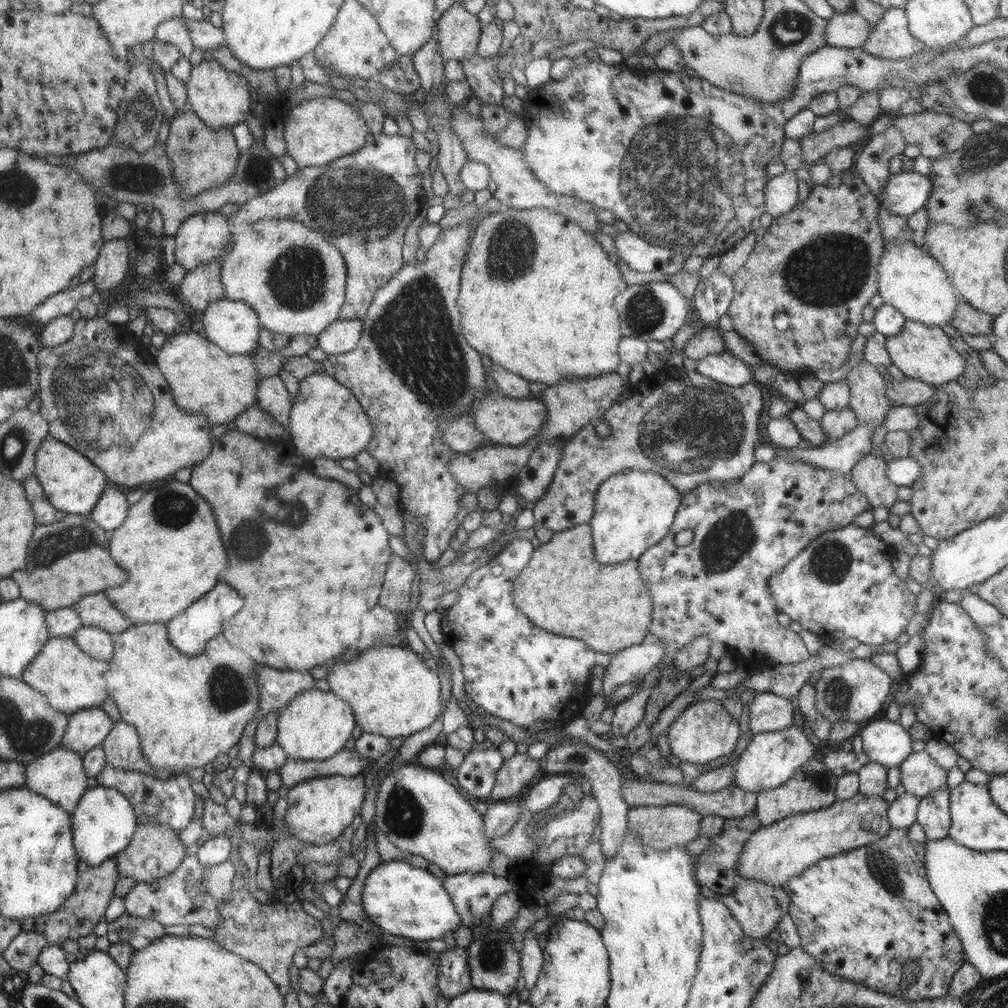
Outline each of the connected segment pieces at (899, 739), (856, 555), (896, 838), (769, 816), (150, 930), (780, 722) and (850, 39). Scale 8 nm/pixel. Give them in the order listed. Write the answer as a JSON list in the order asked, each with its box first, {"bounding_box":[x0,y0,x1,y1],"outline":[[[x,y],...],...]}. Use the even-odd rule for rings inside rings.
[{"bounding_box":[858,719,913,769],"outline":[[[879,719],[864,723],[858,733],[869,760],[888,769],[900,766],[913,753],[910,733],[898,721]]]},{"bounding_box":[767,525,916,645],"outline":[[[848,525],[824,532],[790,561],[784,569],[772,576],[767,586],[772,592],[779,612],[799,622],[804,630],[814,632],[825,641],[856,638],[862,644],[882,645],[894,642],[916,612],[916,598],[892,569],[897,549],[883,542],[871,528]]]},{"bounding_box":[782,828,966,1001],"outline":[[[891,828],[886,836],[867,844],[866,846],[819,860],[802,874],[793,876],[782,887],[789,896],[790,904],[787,912],[795,920],[795,925],[797,926],[799,935],[801,936],[801,945],[799,947],[803,948],[804,952],[812,955],[816,960],[819,960],[819,963],[825,971],[863,984],[874,991],[884,992],[885,994],[890,994],[892,996],[898,996],[900,995],[900,992],[902,992],[900,991],[900,979],[902,978],[903,971],[902,964],[915,962],[920,965],[922,972],[924,972],[924,968],[926,968],[926,972],[928,972],[928,998],[918,997],[916,998],[916,1001],[933,1000],[947,996],[953,974],[962,964],[964,964],[964,962],[966,962],[966,956],[963,952],[961,940],[958,938],[956,931],[953,929],[953,926],[949,921],[949,916],[946,914],[944,908],[942,908],[938,897],[934,894],[934,891],[929,885],[924,864],[924,855],[925,843],[912,842],[907,835],[907,828],[903,828],[902,830]]]},{"bounding_box":[754,758,837,827],"outline":[[[811,758],[796,770],[788,782],[773,790],[758,793],[754,814],[759,819],[760,826],[767,827],[802,812],[826,809],[837,802],[836,783],[837,776],[823,763],[823,760]]]},{"bounding_box":[106,913,166,951],"outline":[[[124,913],[107,924],[106,936],[110,944],[125,942],[138,951],[166,935],[165,927],[155,920]]]},{"bounding_box":[748,692,794,733],"outline":[[[757,692],[749,700],[748,722],[753,733],[776,732],[794,725],[793,698],[773,692]]]},{"bounding_box":[824,8,871,48],"outline":[[[854,8],[843,13],[835,13],[827,19],[824,40],[827,46],[836,48],[861,48],[866,43],[871,27]]]}]

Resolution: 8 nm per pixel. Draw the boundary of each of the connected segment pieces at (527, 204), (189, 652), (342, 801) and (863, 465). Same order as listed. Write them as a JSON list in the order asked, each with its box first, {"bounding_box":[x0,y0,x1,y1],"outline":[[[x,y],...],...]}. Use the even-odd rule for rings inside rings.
[{"bounding_box":[451,106,600,232],"outline":[[[455,106],[454,116],[451,119],[452,130],[460,139],[462,148],[469,161],[485,164],[490,171],[488,189],[505,208],[516,210],[530,210],[534,208],[547,208],[565,216],[568,220],[579,224],[588,232],[600,232],[600,223],[594,214],[592,203],[578,200],[573,196],[557,195],[543,184],[533,172],[530,172],[528,163],[525,161],[523,152],[515,148],[503,145],[496,134],[488,134],[479,116],[472,116],[466,112],[466,107]]]},{"bounding_box":[166,582,244,657],"outline":[[[220,582],[211,592],[204,595],[202,599],[191,604],[183,614],[166,624],[171,644],[176,646],[180,653],[188,657],[202,655],[202,652],[207,649],[207,644],[223,632],[223,624],[233,616],[236,616],[236,612],[242,608],[242,604],[244,602],[238,596],[238,592],[234,588],[230,588],[228,584]]]},{"bounding_box":[283,774,366,845],"outline":[[[362,774],[349,777],[332,775],[308,779],[289,788],[288,798],[286,798],[287,811],[283,819],[293,841],[296,840],[300,843],[322,845],[331,843],[335,838],[339,838],[340,834],[344,832],[344,828],[350,826],[352,820],[354,820],[358,814],[361,814],[360,806],[362,806],[362,802],[364,802],[364,790],[366,790],[364,779],[365,778],[362,778]]]},{"bounding_box":[850,454,899,508],"outline":[[[868,454],[850,472],[854,486],[869,500],[873,508],[890,508],[899,500],[896,494],[898,486],[885,477],[886,465],[887,462],[882,457]]]}]

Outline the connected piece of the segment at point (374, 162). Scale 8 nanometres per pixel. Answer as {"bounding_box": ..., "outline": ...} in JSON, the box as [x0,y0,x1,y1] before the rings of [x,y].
{"bounding_box":[228,133,425,322],"outline":[[[380,133],[368,136],[367,146],[355,154],[340,157],[322,167],[300,167],[298,172],[290,174],[283,183],[277,184],[263,195],[248,199],[240,205],[237,212],[228,216],[232,236],[228,250],[233,247],[235,239],[246,227],[264,218],[298,220],[308,228],[316,228],[316,232],[324,232],[324,236],[328,236],[328,240],[336,244],[336,248],[343,253],[347,265],[346,303],[338,320],[363,322],[375,292],[405,265],[402,259],[404,230],[416,218],[425,199],[422,174],[416,164],[416,155],[416,146],[412,139],[404,138],[401,134]]]}

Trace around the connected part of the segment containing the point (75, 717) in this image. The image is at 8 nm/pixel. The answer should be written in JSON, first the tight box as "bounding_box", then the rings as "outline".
{"bounding_box":[60,708,114,755],"outline":[[[102,708],[80,710],[67,717],[70,722],[60,746],[81,755],[100,746],[114,726]]]}

